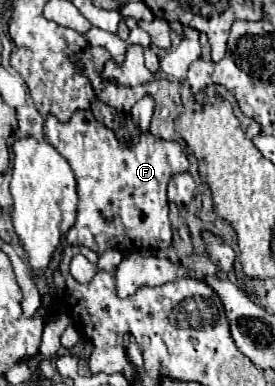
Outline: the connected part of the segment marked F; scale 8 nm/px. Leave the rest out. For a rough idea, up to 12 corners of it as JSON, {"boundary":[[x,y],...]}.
{"boundary":[[90,110],[44,136],[78,184],[70,244],[172,244],[166,186],[178,142],[122,140]]}

